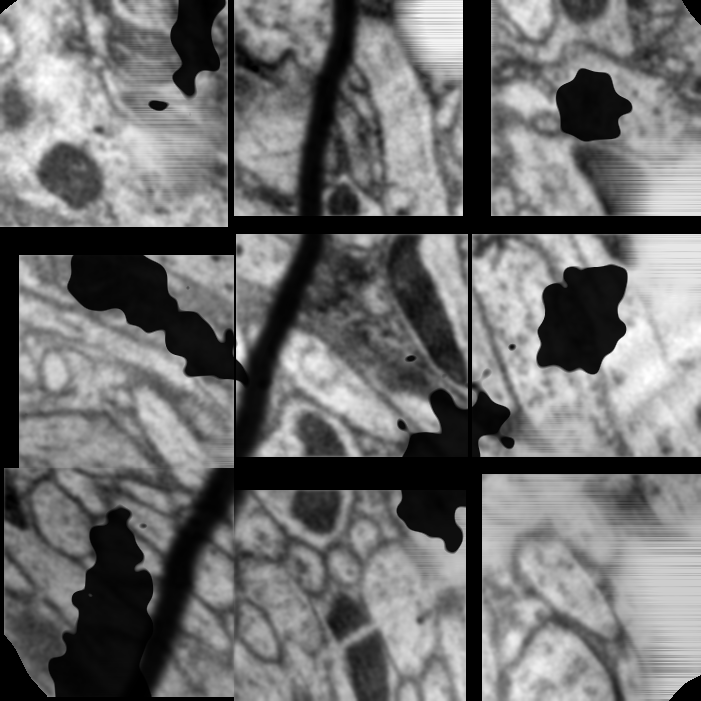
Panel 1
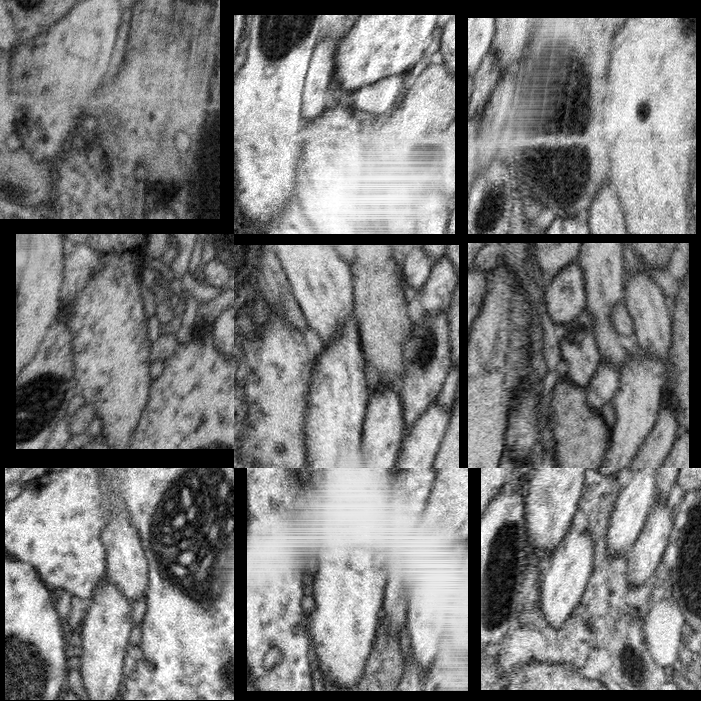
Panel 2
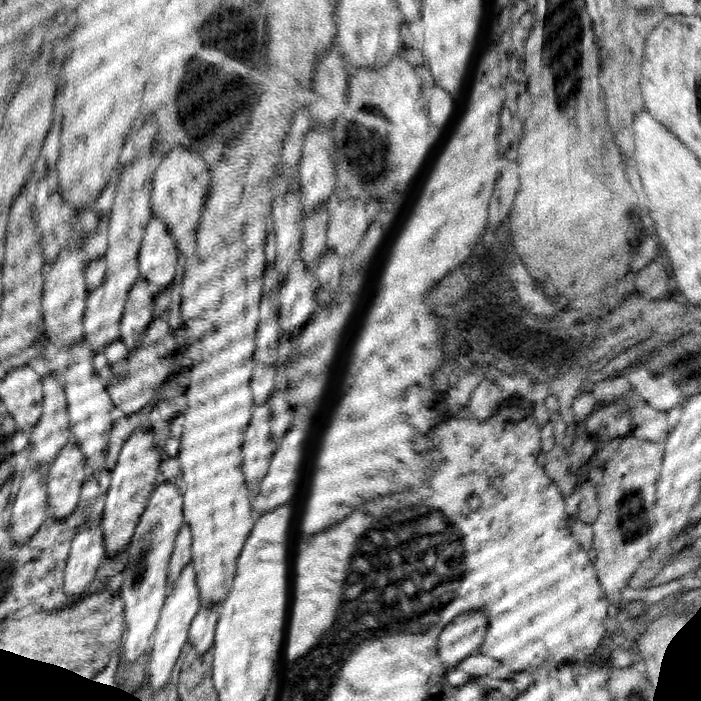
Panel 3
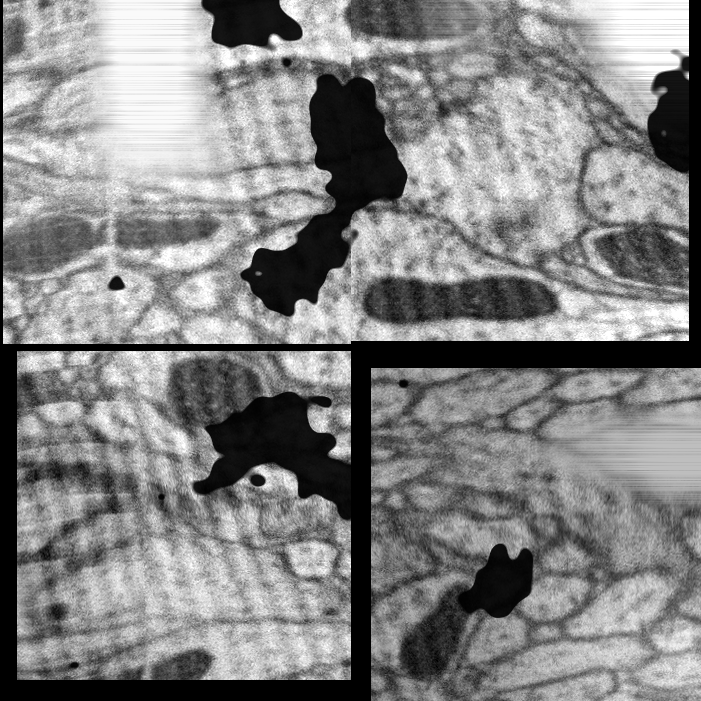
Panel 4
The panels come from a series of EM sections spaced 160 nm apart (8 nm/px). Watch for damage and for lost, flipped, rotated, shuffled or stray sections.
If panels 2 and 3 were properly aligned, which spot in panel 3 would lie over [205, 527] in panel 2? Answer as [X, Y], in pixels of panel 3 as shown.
[406, 563]

